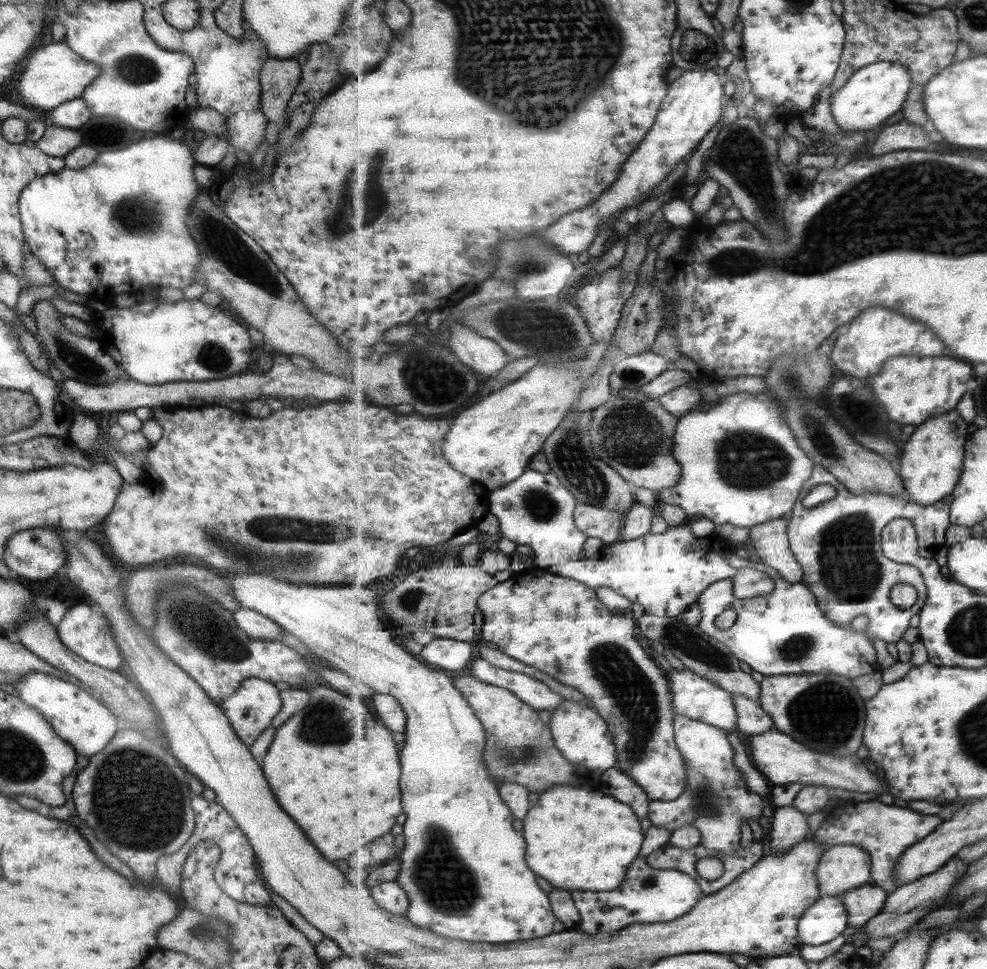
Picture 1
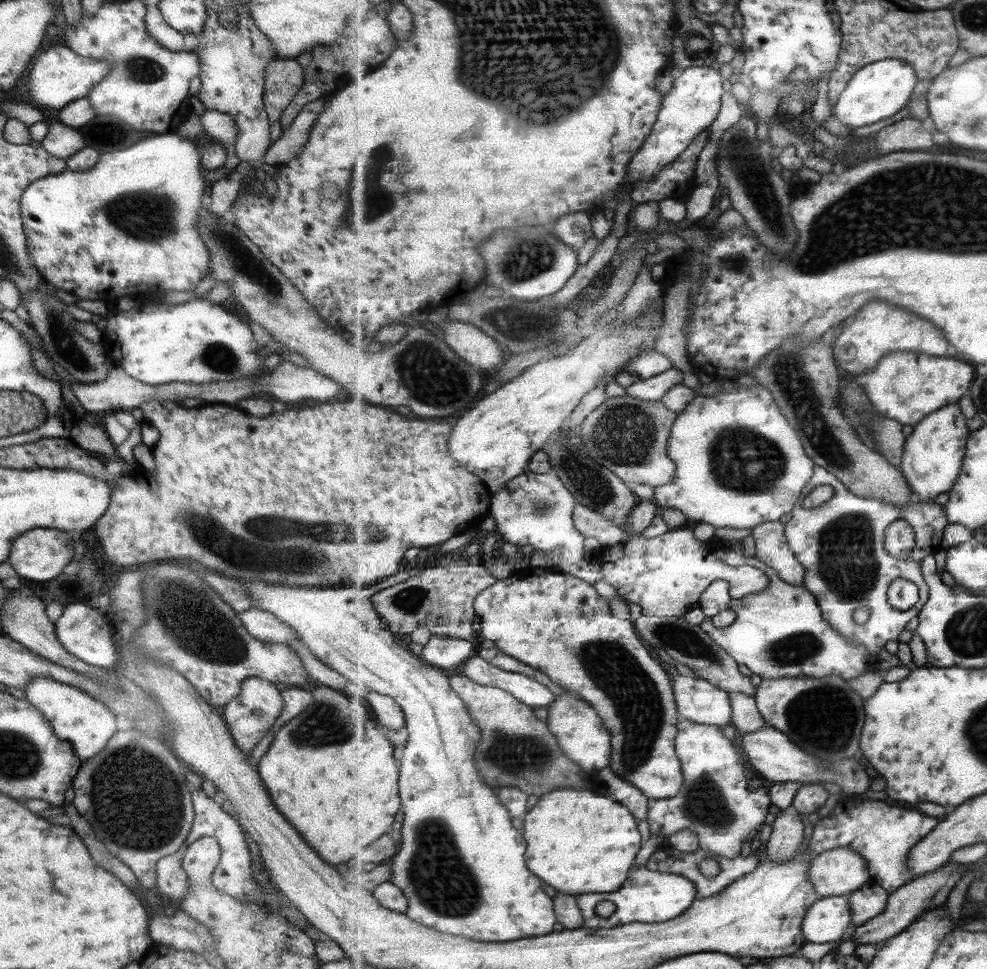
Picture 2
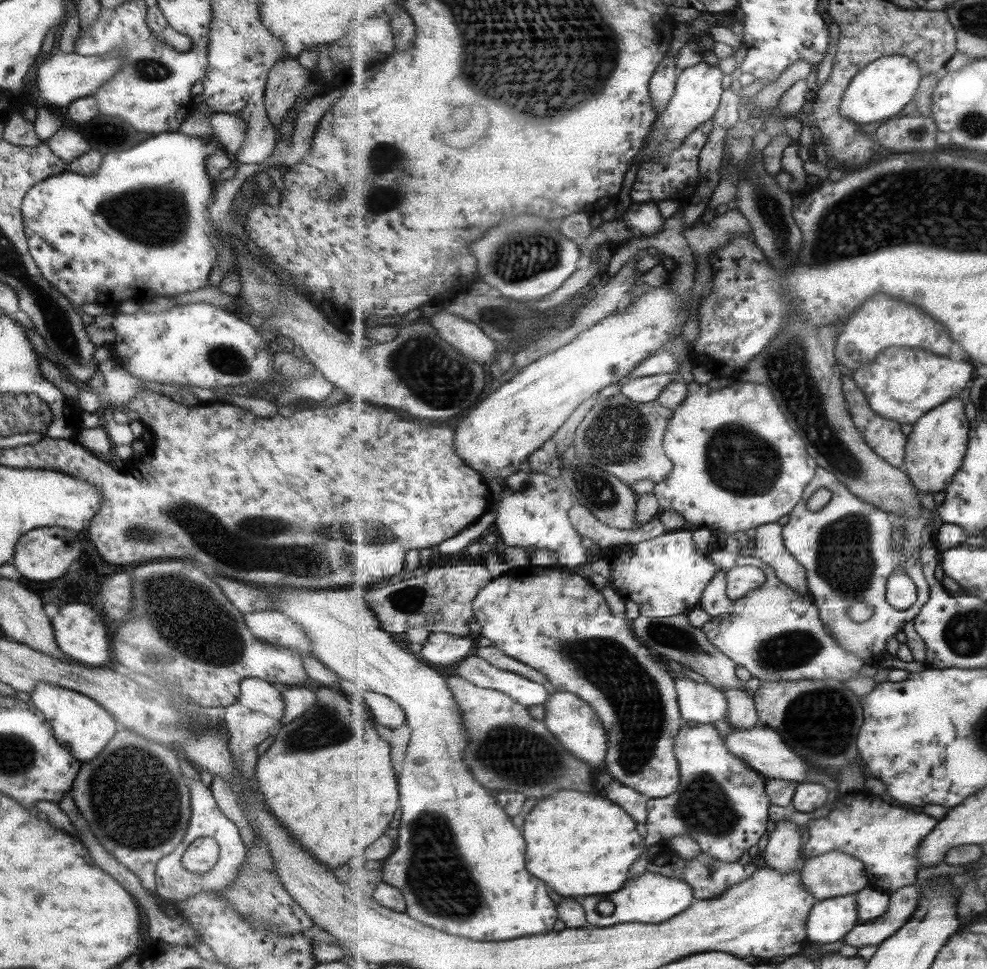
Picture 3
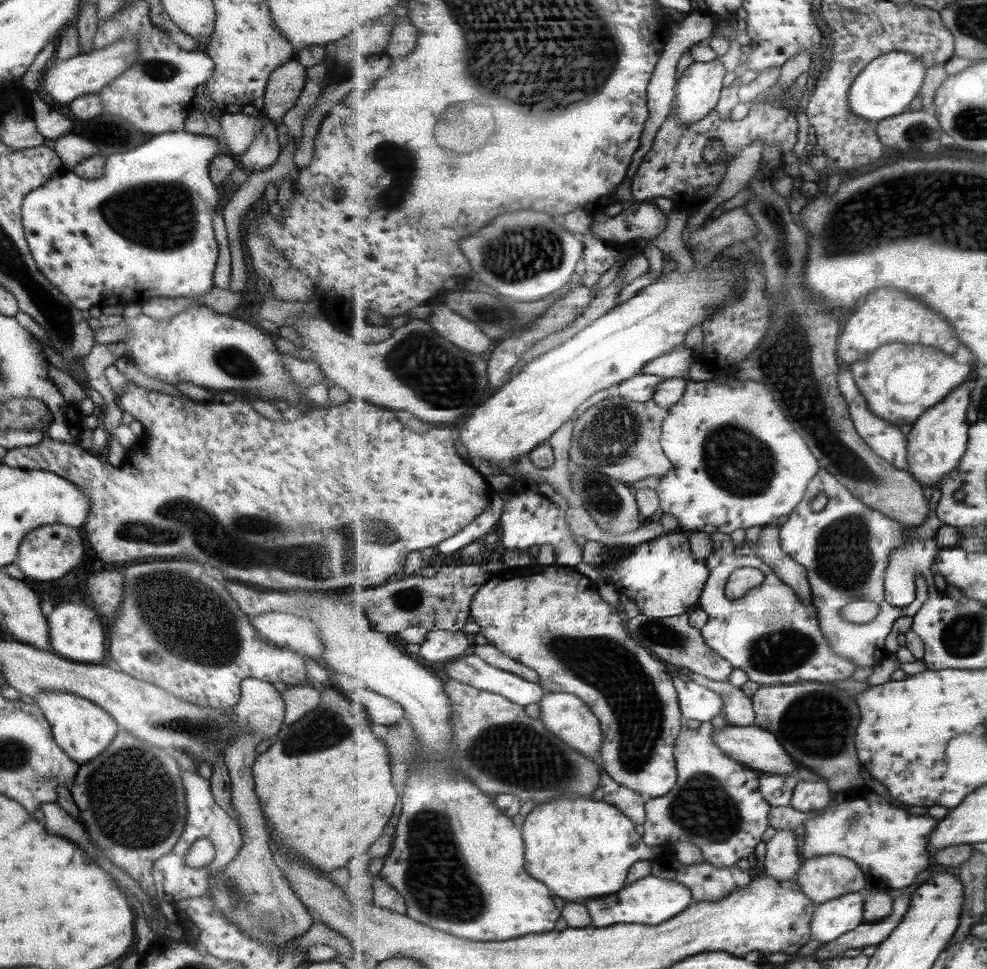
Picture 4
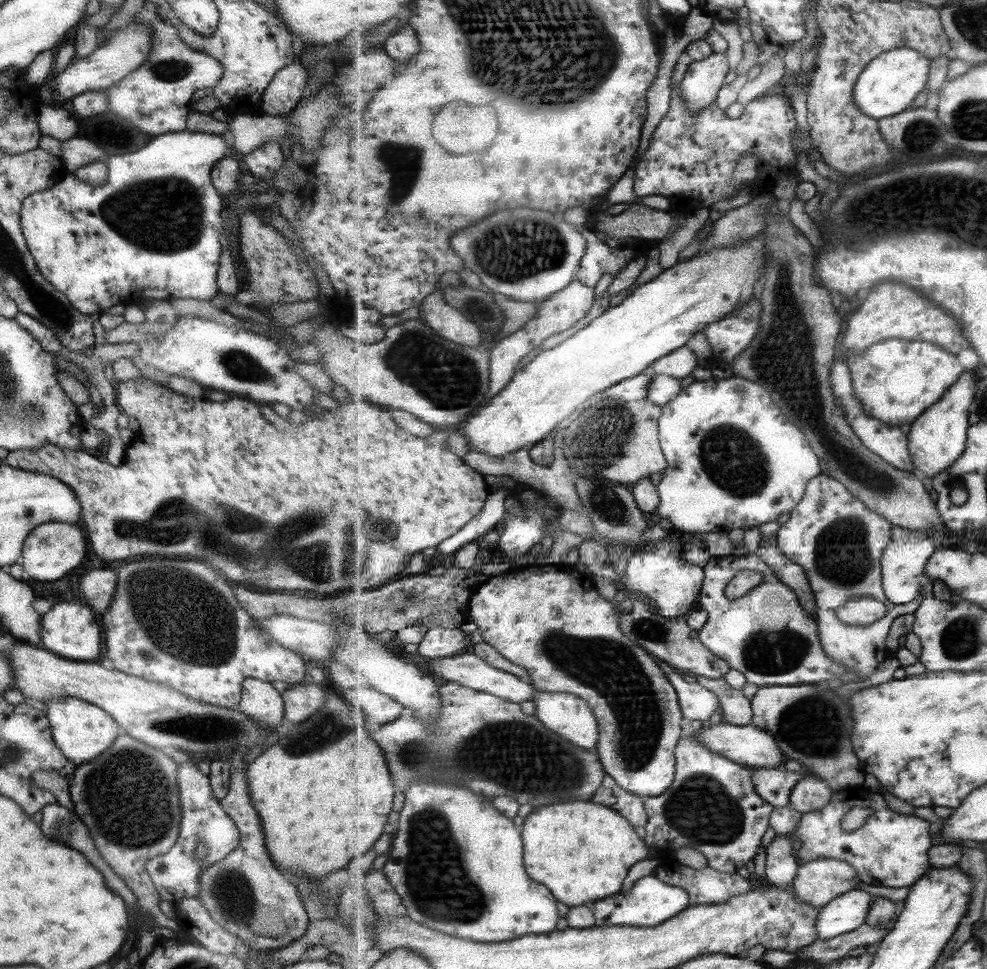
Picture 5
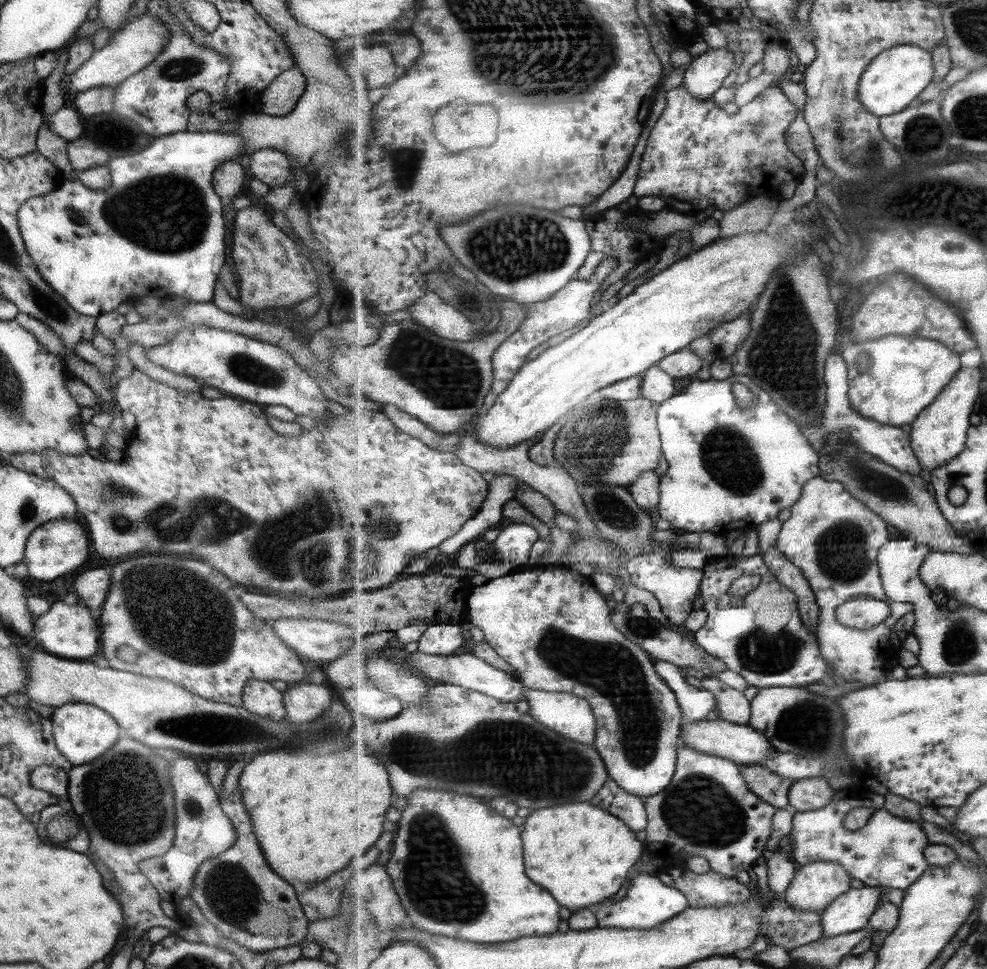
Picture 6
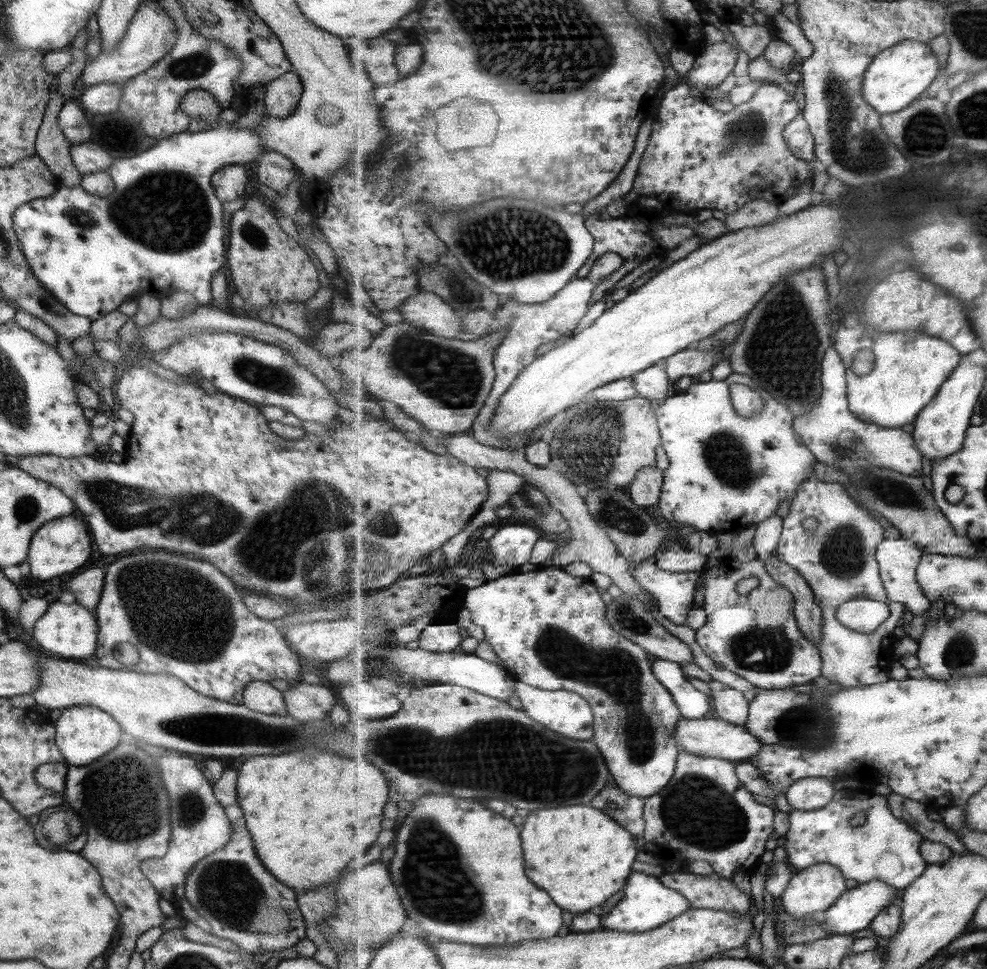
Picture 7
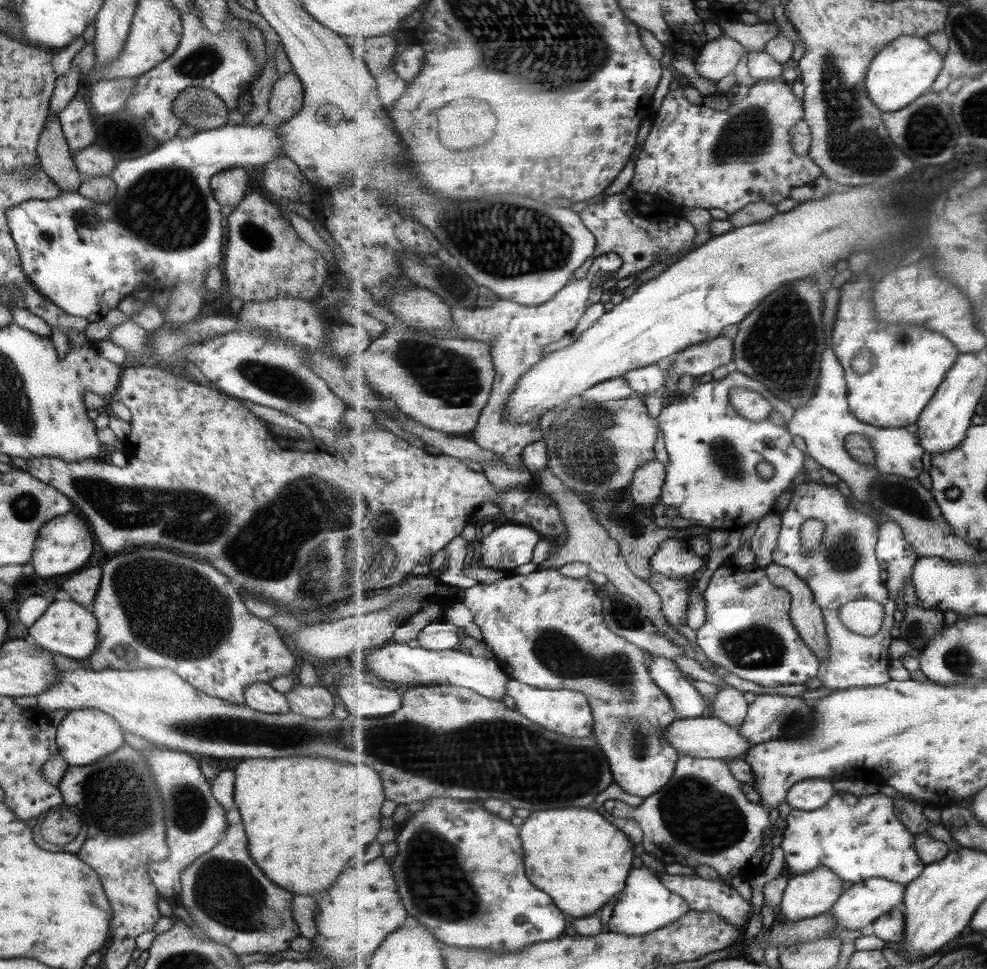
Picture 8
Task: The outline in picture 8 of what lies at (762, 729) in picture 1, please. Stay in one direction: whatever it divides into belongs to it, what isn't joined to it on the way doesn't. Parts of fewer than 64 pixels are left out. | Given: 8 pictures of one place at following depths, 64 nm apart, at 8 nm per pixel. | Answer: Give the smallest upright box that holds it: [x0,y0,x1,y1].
[711,685,750,727]

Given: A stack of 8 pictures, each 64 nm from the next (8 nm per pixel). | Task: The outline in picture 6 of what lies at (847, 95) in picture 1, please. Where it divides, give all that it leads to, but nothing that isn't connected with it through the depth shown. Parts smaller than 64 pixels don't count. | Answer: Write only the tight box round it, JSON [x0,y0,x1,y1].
[859,44,933,116]

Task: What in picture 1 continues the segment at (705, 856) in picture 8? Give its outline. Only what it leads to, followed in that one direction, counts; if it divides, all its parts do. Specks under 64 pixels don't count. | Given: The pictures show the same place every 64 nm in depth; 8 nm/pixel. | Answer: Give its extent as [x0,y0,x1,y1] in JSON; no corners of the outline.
[649,713,765,856]

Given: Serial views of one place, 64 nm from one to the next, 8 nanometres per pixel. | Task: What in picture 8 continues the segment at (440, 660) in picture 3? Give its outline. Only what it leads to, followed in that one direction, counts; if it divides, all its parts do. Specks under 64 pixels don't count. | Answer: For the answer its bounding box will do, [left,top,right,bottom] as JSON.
[417,619,463,650]

